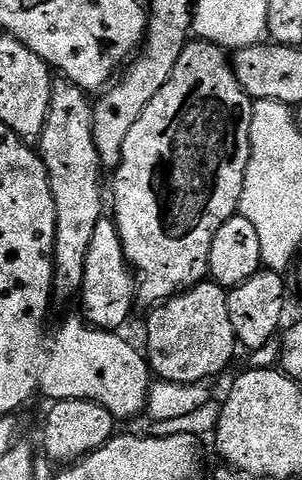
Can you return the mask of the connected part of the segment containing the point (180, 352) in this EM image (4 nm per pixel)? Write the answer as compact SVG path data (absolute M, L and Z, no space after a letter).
M210 279L171 297L150 310L145 356L152 374L169 383L199 384L223 373L235 357L237 342L229 320L228 290Z

